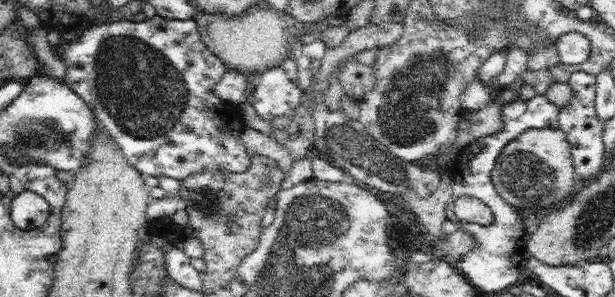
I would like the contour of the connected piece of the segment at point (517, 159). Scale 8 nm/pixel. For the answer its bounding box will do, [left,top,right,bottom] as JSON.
[490,128,579,210]

